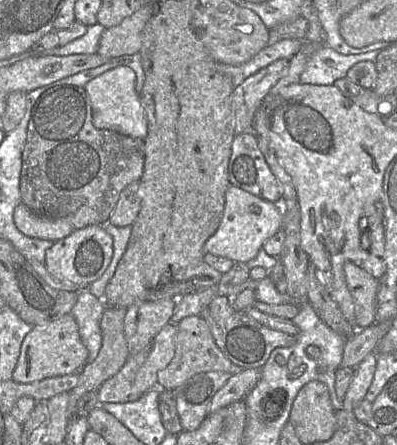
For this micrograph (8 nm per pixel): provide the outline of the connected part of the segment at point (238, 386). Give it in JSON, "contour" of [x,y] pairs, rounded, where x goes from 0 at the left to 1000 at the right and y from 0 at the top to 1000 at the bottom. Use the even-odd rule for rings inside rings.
{"contour":[[[627,827],[584,843],[567,865],[539,888],[524,917],[534,930],[589,906],[610,901],[642,872],[657,847],[657,829]]]}

